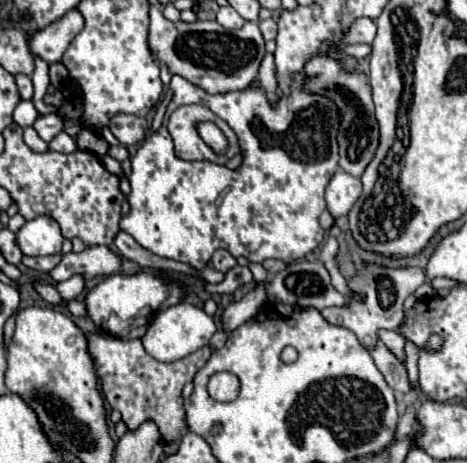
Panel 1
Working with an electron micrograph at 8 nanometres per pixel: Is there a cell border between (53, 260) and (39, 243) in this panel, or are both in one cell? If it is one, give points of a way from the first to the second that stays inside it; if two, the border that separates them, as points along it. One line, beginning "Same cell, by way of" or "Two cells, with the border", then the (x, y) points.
Two cells, with the border (24, 255), (30, 257), (37, 257), (62, 253)

